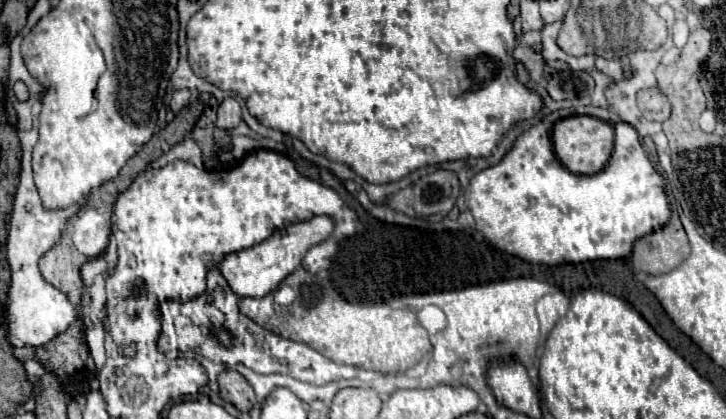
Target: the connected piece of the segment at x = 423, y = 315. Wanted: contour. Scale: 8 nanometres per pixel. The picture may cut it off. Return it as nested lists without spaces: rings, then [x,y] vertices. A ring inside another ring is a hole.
[[[425,306],[425,308],[409,308],[417,314],[419,324],[429,332],[429,344],[431,344],[431,336],[435,336],[439,330],[445,328],[445,316],[439,308],[435,306]]]

